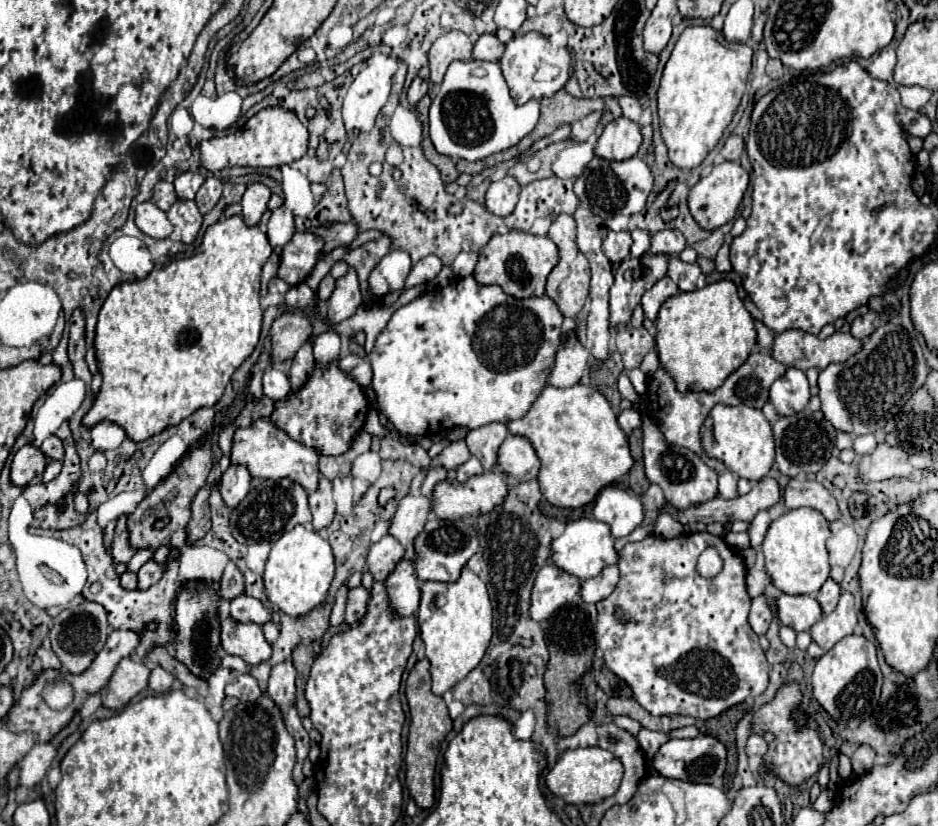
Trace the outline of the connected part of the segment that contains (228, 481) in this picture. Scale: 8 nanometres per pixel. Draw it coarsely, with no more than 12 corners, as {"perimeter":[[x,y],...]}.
{"perimeter":[[229,466],[219,482],[227,508],[237,508],[251,490],[245,466]]}

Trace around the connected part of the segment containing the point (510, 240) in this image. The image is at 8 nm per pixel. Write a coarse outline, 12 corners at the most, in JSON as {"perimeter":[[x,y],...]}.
{"perimeter":[[495,234],[473,276],[515,298],[543,296],[559,260],[547,236]]}

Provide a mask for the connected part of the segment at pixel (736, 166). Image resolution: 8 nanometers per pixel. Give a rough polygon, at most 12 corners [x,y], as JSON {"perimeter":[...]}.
{"perimeter":[[739,162],[713,166],[689,192],[703,230],[733,220],[749,174]]}

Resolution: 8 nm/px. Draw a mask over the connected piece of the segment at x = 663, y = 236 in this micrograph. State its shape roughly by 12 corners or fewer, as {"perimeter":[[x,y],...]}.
{"perimeter":[[679,230],[651,236],[649,254],[681,254],[685,236]]}

